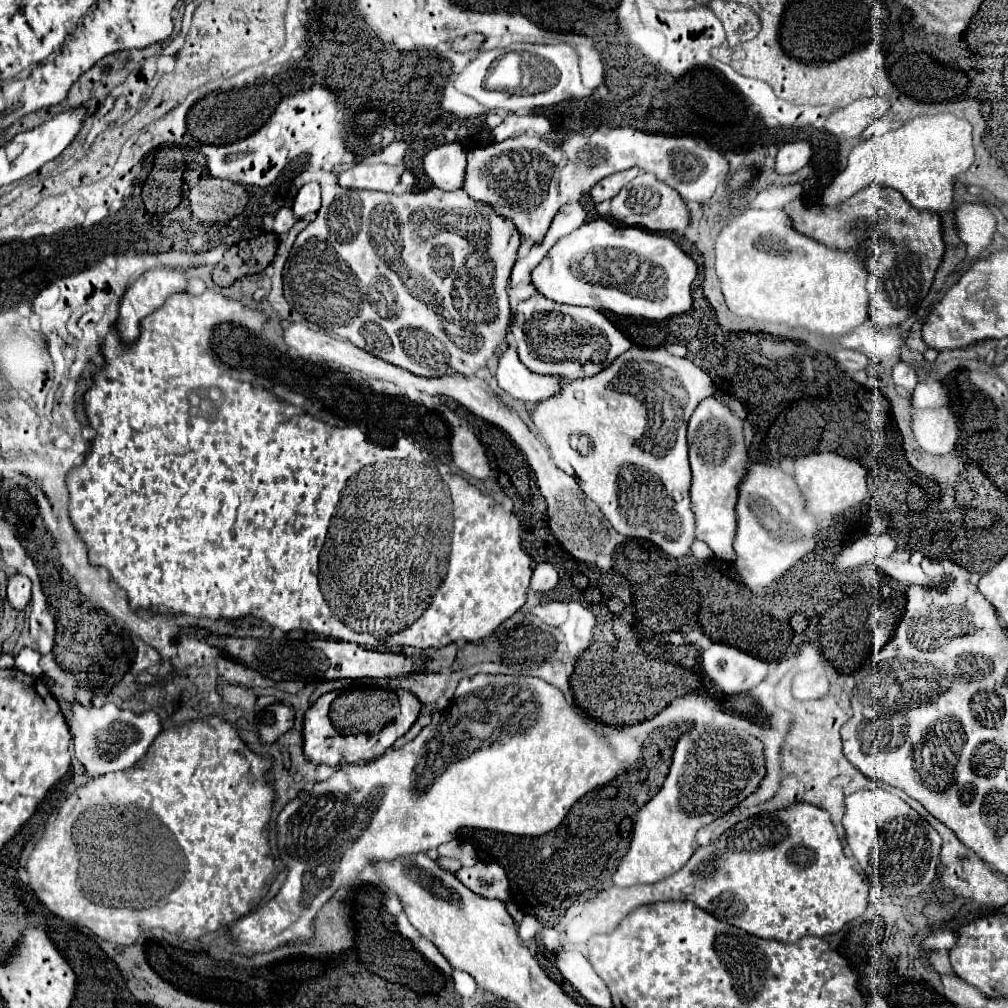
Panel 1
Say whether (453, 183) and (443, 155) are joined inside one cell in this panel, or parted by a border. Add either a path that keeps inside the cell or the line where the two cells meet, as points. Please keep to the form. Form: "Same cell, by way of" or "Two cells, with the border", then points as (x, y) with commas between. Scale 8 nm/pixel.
Same cell, by way of (447, 169)

